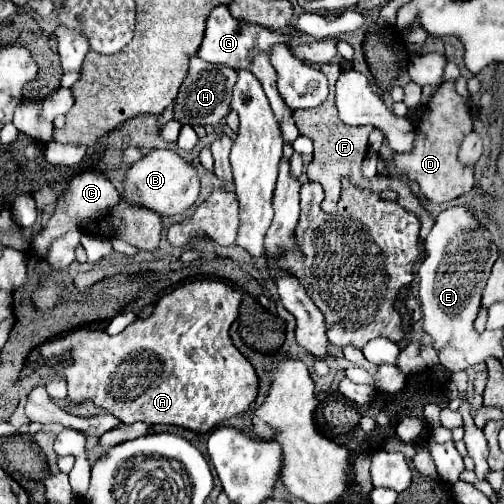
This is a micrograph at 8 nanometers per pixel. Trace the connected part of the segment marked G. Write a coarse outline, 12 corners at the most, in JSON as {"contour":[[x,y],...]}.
{"contour":[[212,9],[198,57],[250,71],[280,123],[284,141],[300,133],[284,107],[270,63],[274,45],[302,37],[236,23]]}

